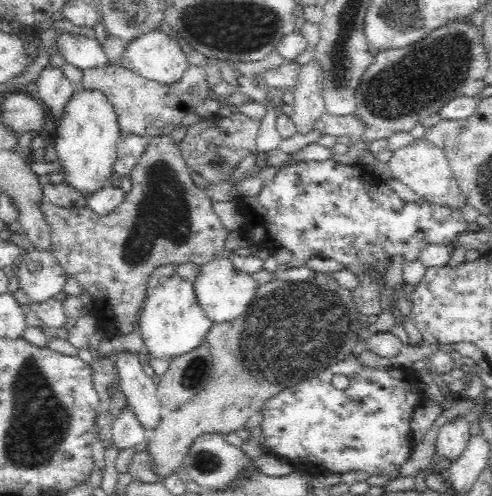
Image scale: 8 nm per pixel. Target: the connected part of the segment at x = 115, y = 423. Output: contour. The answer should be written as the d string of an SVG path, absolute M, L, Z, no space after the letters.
M127 406L112 420L110 432L111 440L119 450L132 449L136 444L144 441L145 428L136 419L134 412Z

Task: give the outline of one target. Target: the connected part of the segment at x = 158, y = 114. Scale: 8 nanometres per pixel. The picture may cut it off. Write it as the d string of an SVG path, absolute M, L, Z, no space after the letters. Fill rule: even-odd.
M116 64L104 69L90 68L84 71L83 87L101 90L113 104L117 112L121 136L139 134L148 136L169 135L174 128L181 126L187 115L196 115L198 107L209 97L212 85L198 65L189 64L180 80L172 84L148 80L137 73Z

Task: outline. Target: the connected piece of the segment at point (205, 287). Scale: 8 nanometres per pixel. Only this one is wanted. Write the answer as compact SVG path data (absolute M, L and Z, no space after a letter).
M224 254L201 266L196 282L194 282L194 291L200 307L214 324L233 322L238 316L245 314L259 286L250 274L234 267L229 254Z

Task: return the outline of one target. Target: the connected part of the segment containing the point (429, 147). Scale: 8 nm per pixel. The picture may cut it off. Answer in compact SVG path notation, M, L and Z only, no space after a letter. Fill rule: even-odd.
M427 138L411 139L404 148L393 151L388 166L393 178L406 184L408 188L416 192L418 196L421 196L424 201L458 209L467 203L466 197L462 194L453 175L443 148L431 143Z

